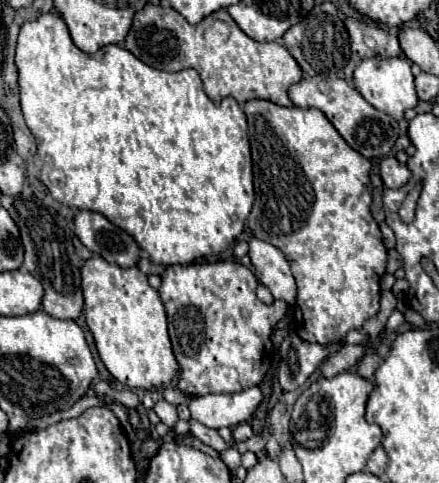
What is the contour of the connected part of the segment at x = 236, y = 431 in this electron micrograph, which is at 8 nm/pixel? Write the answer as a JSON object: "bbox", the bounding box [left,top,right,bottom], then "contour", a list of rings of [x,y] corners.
{"bbox":[233,424,254,442],"contour":[[[239,424],[233,428],[233,442],[243,442],[254,435],[252,427],[249,424]]]}

